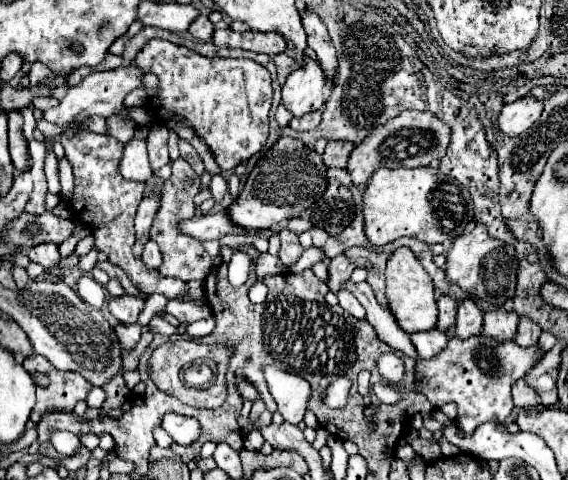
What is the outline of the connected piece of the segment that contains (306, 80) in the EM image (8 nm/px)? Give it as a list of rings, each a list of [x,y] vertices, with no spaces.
[[[306,57],[306,65],[290,73],[282,85],[282,105],[294,115],[304,117],[324,105],[324,73],[320,65]]]

